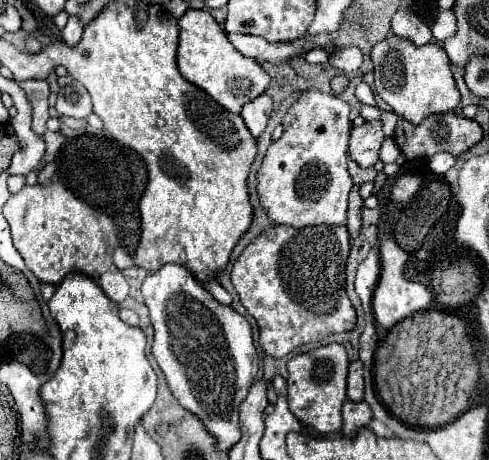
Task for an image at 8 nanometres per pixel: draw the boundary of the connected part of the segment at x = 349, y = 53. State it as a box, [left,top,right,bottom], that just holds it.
[329,47,363,73]

